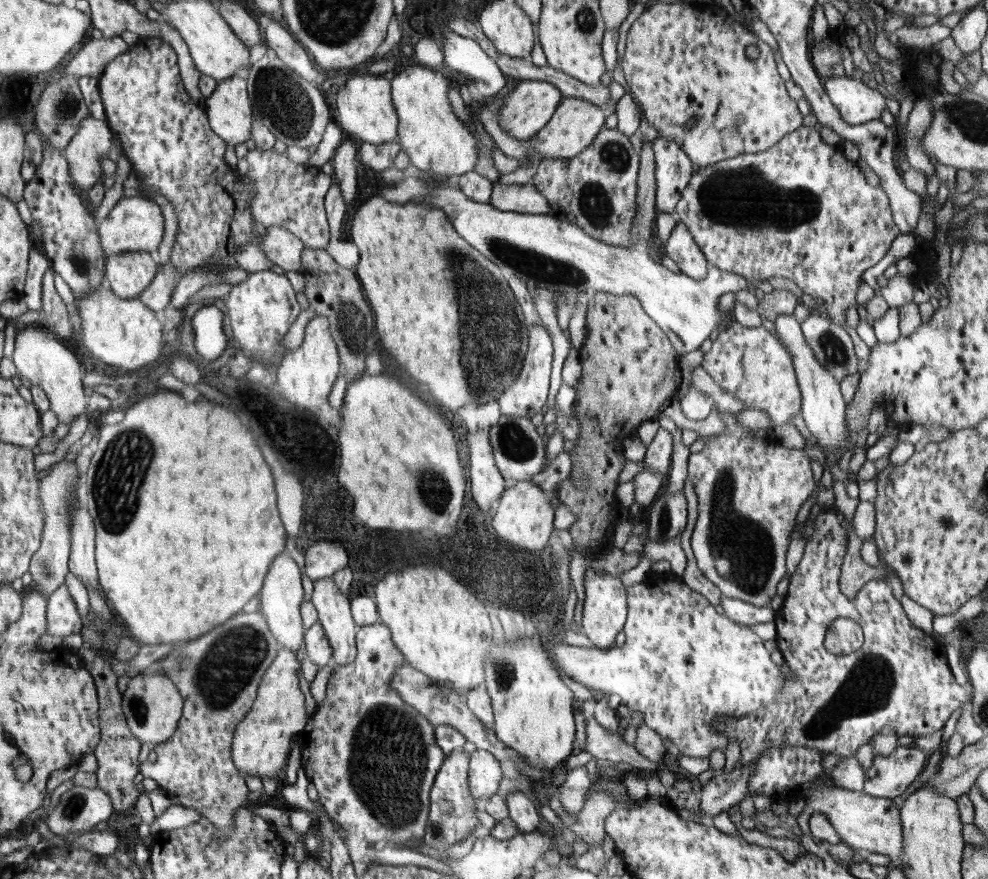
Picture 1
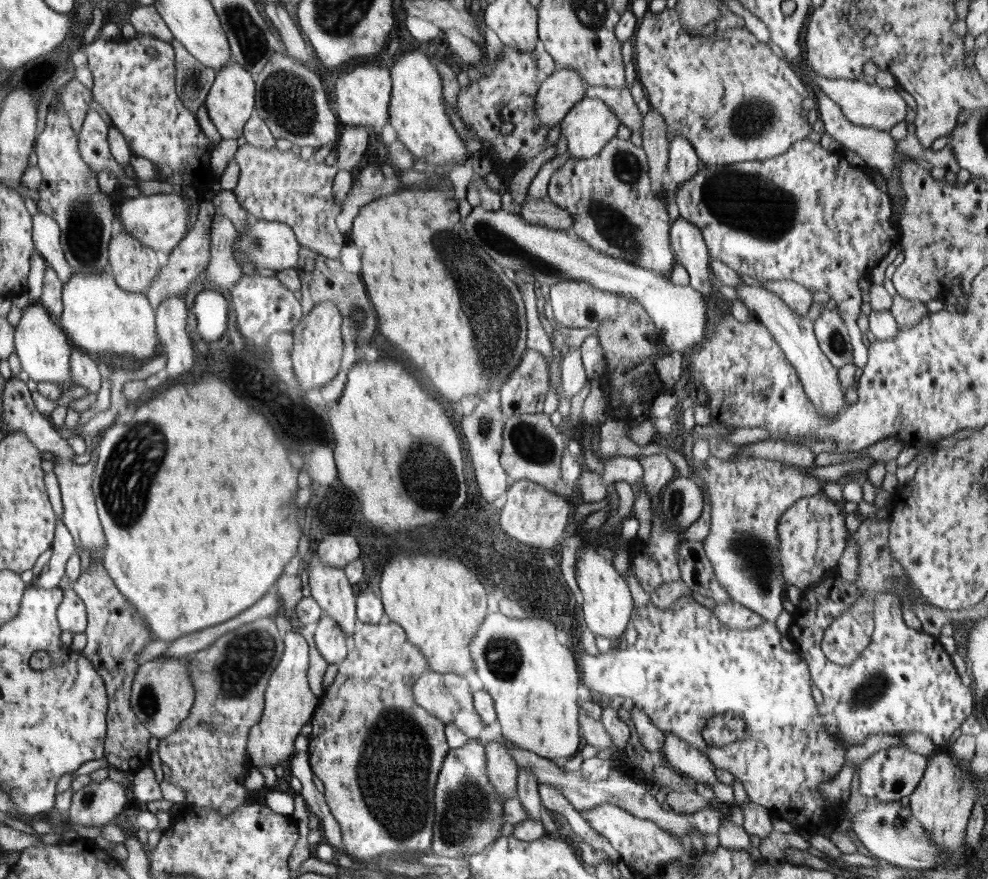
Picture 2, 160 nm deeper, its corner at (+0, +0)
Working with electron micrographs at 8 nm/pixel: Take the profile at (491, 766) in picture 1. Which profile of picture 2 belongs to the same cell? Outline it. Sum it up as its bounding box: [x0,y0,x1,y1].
[485,742,519,798]

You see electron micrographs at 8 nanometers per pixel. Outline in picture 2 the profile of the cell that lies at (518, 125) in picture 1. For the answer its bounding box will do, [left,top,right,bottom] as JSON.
[535,67,587,128]

